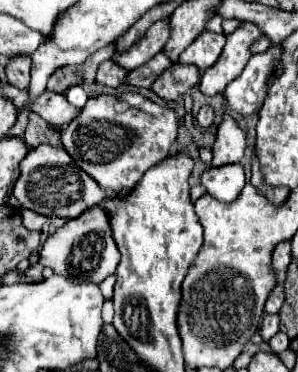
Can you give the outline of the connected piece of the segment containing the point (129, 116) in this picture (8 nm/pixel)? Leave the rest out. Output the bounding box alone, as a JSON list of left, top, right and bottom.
[60,92,178,192]

